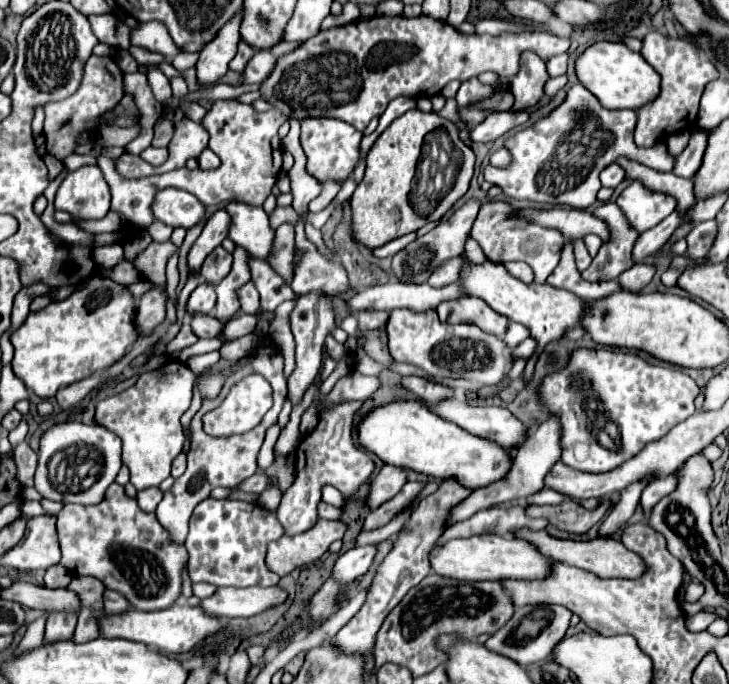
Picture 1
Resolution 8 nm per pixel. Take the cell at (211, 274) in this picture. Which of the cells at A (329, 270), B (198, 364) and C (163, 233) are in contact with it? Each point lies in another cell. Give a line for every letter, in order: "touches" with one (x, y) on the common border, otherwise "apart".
A: apart
B: apart
C: apart

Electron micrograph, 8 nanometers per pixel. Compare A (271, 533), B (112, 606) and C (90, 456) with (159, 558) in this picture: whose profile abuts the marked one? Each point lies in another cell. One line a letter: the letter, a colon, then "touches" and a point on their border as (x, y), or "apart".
A: touches (187, 553)
B: touches (121, 595)
C: touches (91, 504)

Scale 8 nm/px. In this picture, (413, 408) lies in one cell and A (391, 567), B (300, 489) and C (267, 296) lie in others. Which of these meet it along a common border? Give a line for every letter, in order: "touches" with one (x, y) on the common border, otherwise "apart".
A: touches (457, 483)
B: touches (357, 440)
C: apart

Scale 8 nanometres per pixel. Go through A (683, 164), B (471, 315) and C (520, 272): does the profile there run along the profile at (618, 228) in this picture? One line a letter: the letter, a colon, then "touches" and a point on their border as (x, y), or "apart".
A: apart
B: apart
C: apart

